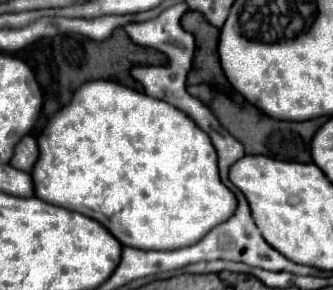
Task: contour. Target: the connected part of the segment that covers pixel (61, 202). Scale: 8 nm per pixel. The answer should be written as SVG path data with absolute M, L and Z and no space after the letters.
M103 79L101 81L89 81L89 83L81 85L79 91L75 91L73 101L69 105L65 105L63 109L59 109L49 119L47 127L39 135L39 161L35 163L35 169L31 175L35 177L35 195L37 197L41 197L47 203L53 203L53 205L83 213L87 217L93 217L105 229L109 229L109 233L115 235L121 245L135 247L135 249L181 249L181 247L195 245L211 229L225 223L237 209L235 193L229 187L225 187L221 177L219 177L217 151L211 145L211 137L207 133L203 133L203 129L199 125L195 125L195 121L191 117L187 117L187 113L183 113L181 109L175 109L167 101L149 97L145 93L137 93L125 85L119 85L113 81L103 81Z

